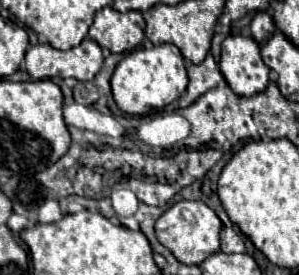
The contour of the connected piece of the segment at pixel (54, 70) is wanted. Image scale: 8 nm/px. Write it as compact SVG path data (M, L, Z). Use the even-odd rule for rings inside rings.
M89 37L83 39L81 45L59 51L51 45L35 45L25 53L25 69L33 79L49 79L49 77L73 77L77 81L91 81L103 65L101 47Z

